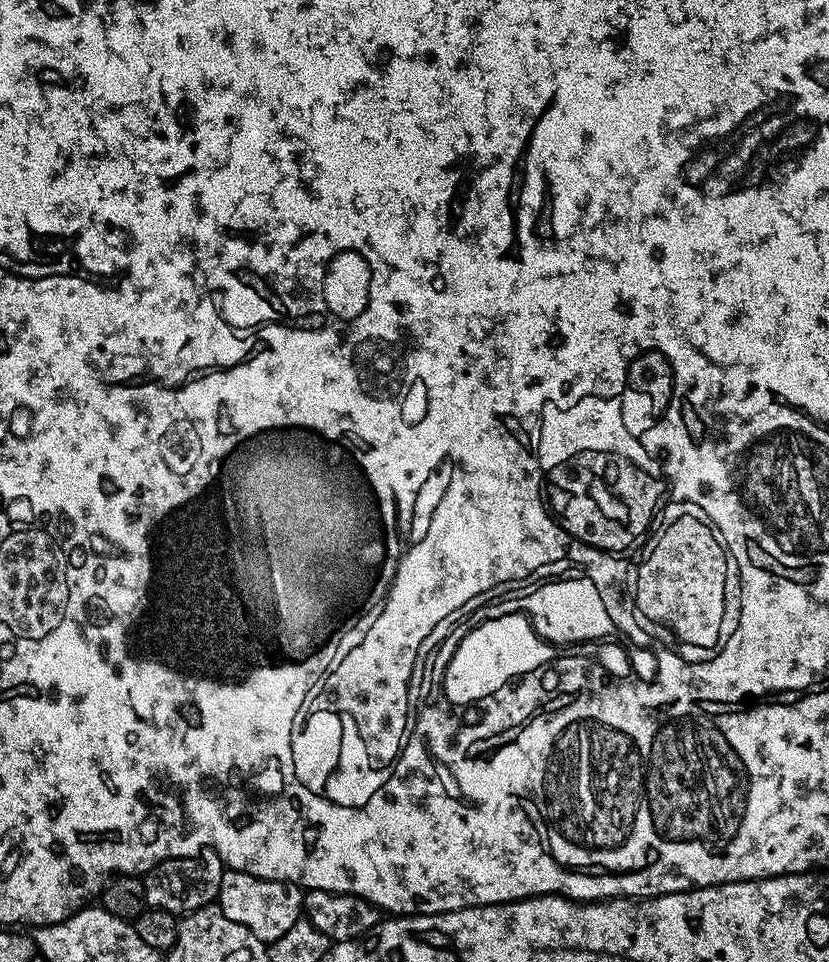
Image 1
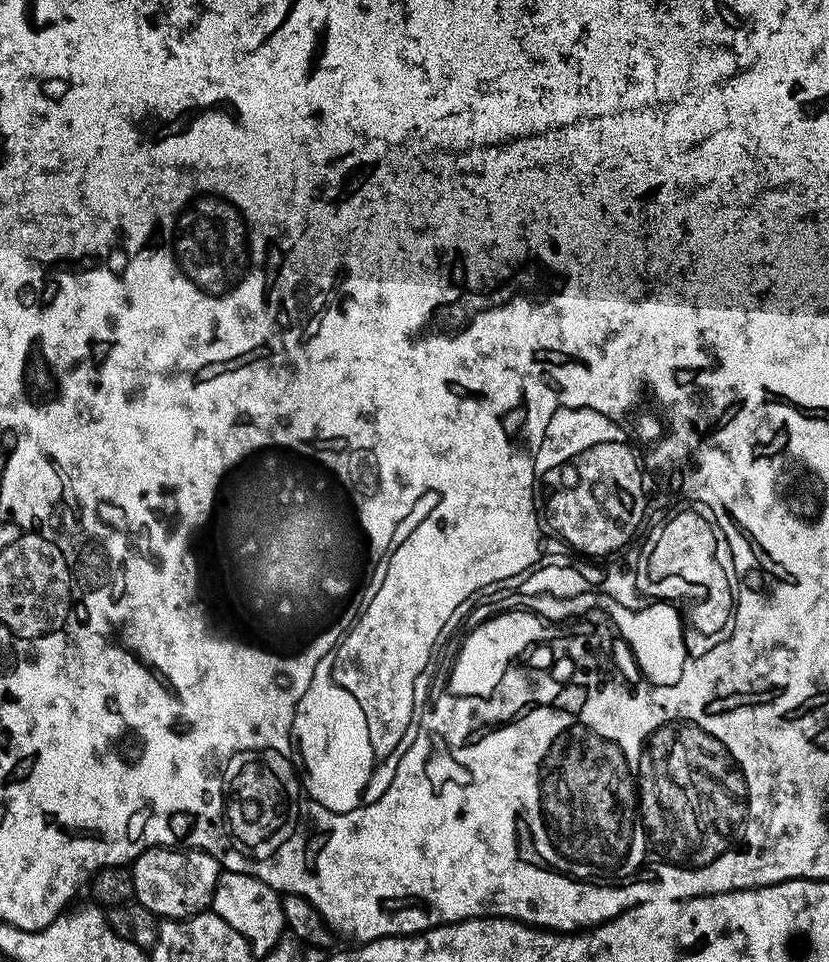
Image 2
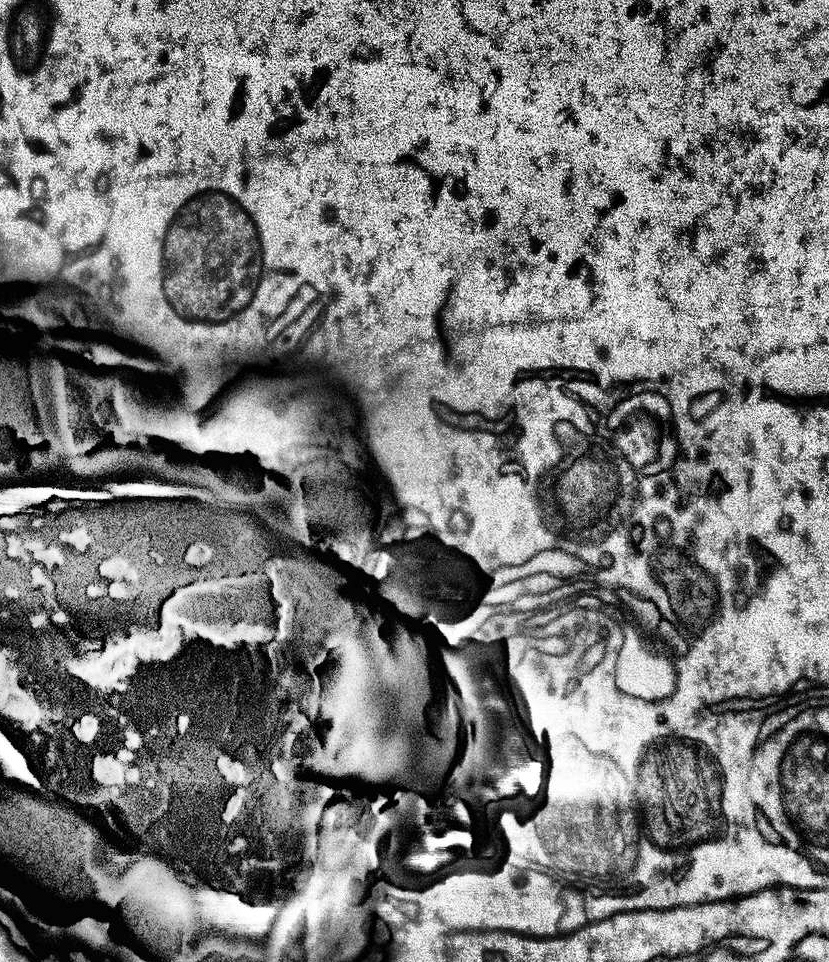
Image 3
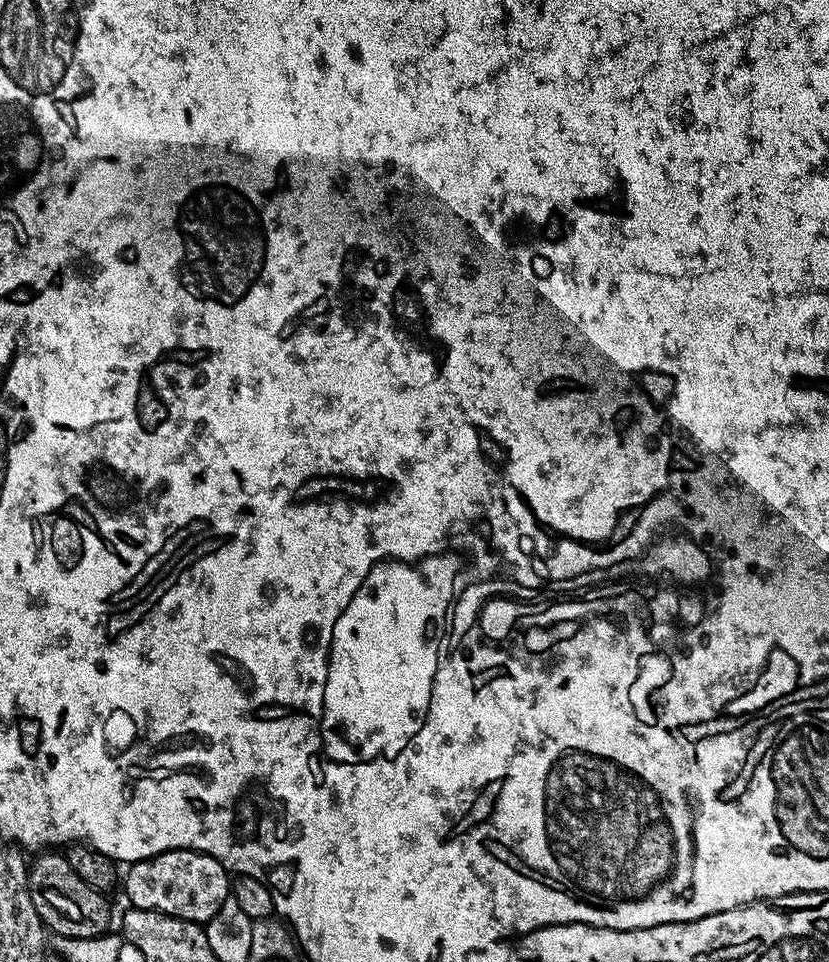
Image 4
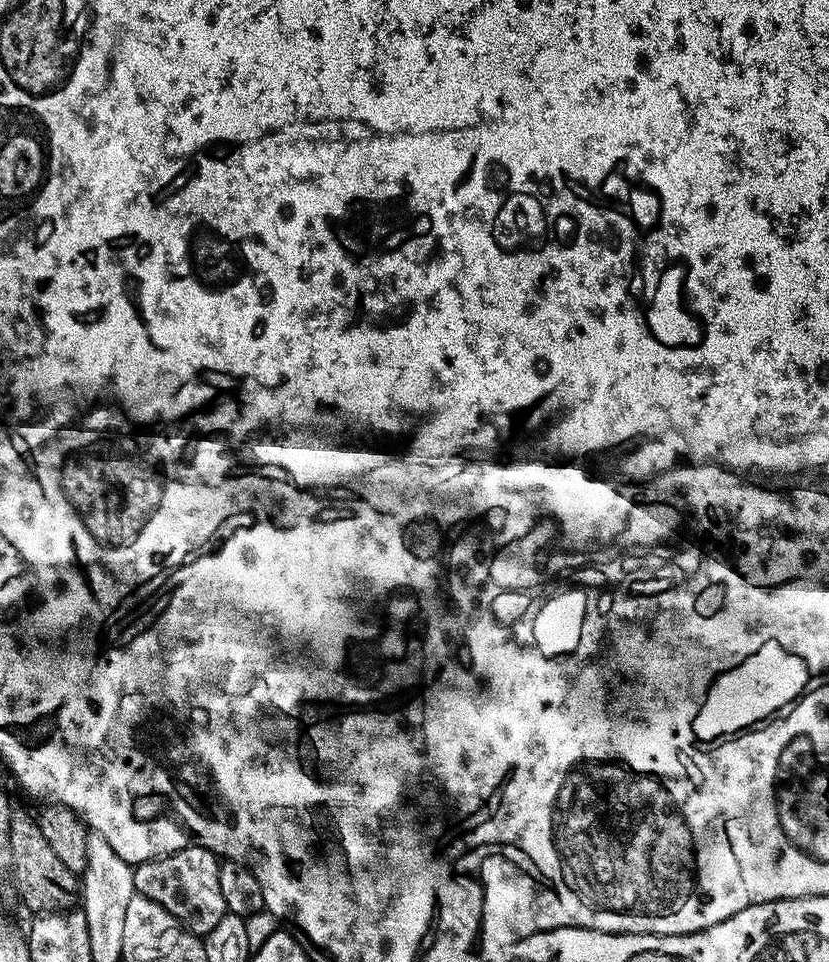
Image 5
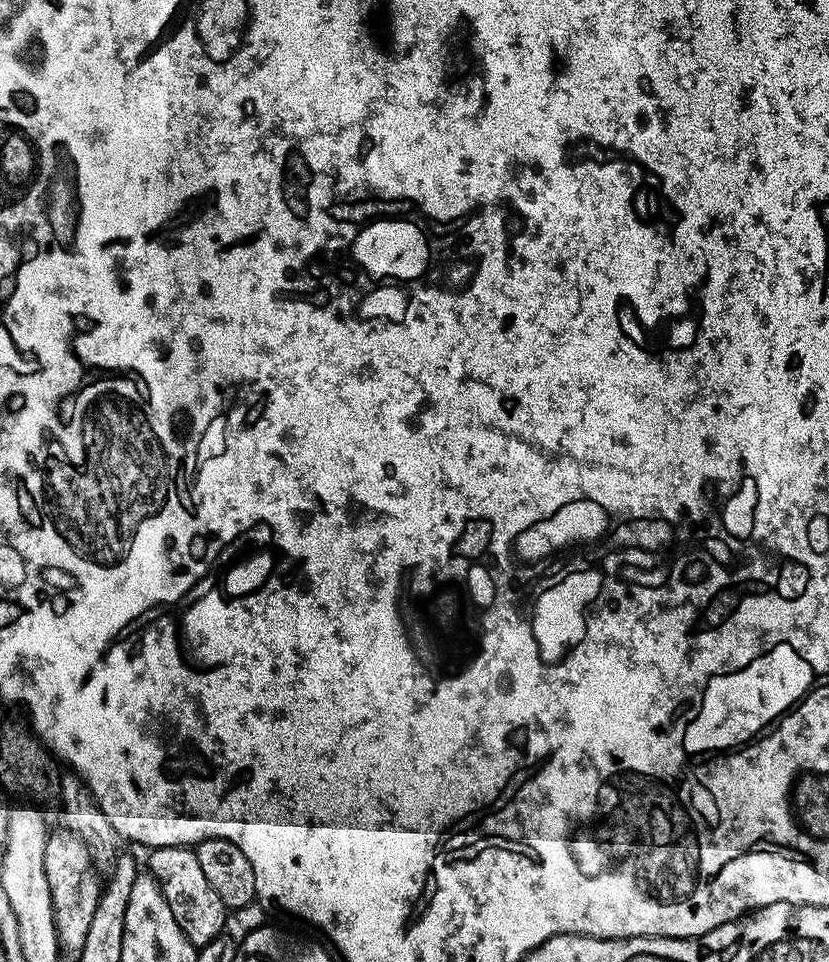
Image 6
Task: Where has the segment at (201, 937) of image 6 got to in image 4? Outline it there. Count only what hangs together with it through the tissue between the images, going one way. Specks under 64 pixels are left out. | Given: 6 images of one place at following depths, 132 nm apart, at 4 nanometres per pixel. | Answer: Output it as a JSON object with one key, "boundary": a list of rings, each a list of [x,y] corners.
{"boundary":[[[175,848],[169,852],[164,852],[161,856],[153,856],[151,860],[138,860],[134,864],[127,865],[126,871],[128,873],[125,876],[123,873],[122,884],[124,880],[124,892],[128,895],[129,900],[127,903],[133,908],[141,908],[146,912],[163,912],[166,916],[176,916],[180,920],[190,920],[194,924],[204,926],[214,918],[214,914],[218,914],[222,902],[226,902],[230,898],[230,873],[228,869],[223,868],[212,856],[205,856],[202,852],[191,852],[189,848]]]}

